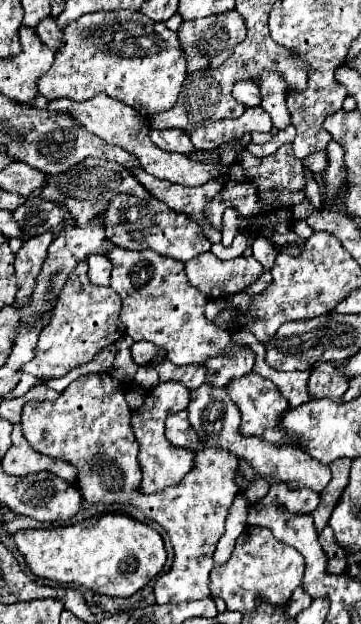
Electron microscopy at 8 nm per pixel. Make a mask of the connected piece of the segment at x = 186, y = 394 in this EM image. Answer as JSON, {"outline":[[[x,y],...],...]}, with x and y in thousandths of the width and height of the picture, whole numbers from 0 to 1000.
{"outline":[[[454,614],[427,623],[416,623],[399,636],[399,649],[366,662],[366,691],[377,707],[388,710],[388,726],[382,726],[382,742],[393,755],[393,771],[388,771],[388,790],[432,790],[454,780],[493,777],[515,758],[537,748],[537,726],[526,720],[499,720],[471,713],[471,707],[454,700],[454,678],[471,659],[504,659],[526,646],[526,623],[515,623],[504,614]]]}

